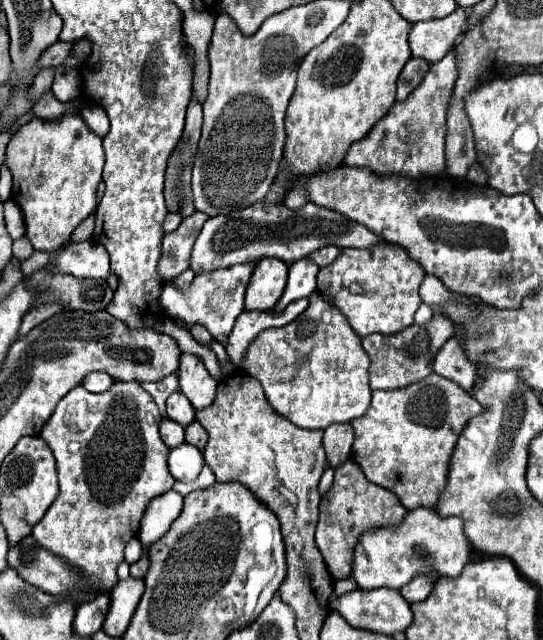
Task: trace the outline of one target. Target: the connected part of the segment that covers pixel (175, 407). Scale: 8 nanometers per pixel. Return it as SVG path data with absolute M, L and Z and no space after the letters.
M179 390L167 398L167 418L179 422L181 426L189 426L195 420L193 404Z

